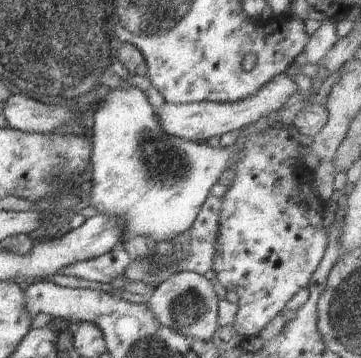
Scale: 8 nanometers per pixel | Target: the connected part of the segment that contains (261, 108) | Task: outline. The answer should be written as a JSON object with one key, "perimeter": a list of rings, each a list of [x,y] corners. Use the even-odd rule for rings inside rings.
{"perimeter":[[[286,73],[275,76],[270,82],[261,86],[260,90],[252,96],[243,98],[242,101],[219,103],[214,101],[196,101],[193,103],[164,103],[161,110],[156,112],[159,123],[165,133],[175,137],[206,142],[214,136],[222,136],[230,130],[238,130],[247,124],[260,120],[262,116],[269,116],[272,112],[280,111],[284,104],[290,104],[298,99],[299,90],[294,79]]]}

